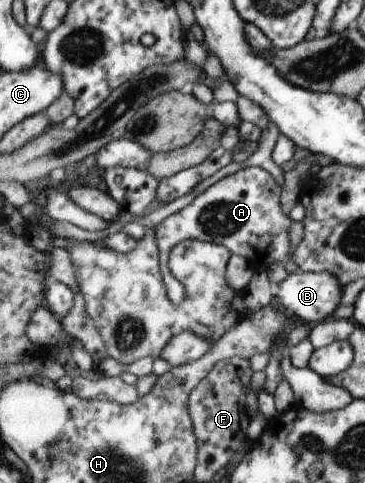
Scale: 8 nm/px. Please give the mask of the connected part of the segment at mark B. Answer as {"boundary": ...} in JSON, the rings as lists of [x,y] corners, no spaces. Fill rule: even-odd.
{"boundary":[[[295,271],[276,285],[272,285],[272,292],[278,305],[288,314],[300,317],[306,325],[315,325],[321,321],[332,319],[341,303],[344,287],[332,273]]]}

